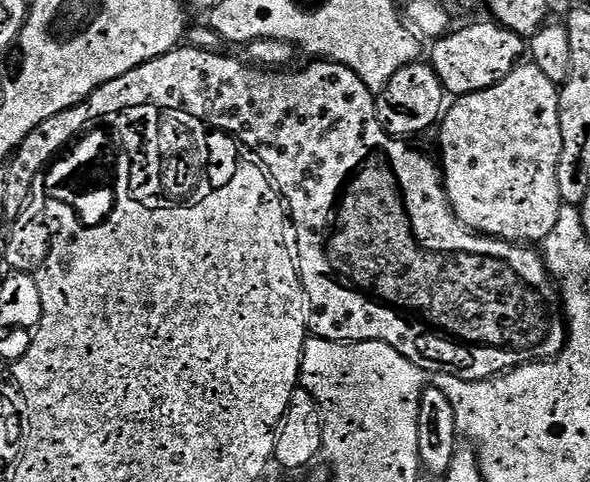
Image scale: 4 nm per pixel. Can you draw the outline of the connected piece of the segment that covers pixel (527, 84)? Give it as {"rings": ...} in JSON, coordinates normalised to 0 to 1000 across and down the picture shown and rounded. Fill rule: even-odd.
{"rings":[[[881,131],[856,164],[849,164],[836,180],[817,185],[807,193],[786,193],[773,199],[763,212],[761,224],[749,237],[744,268],[744,317],[751,324],[747,334],[747,373],[758,398],[758,423],[763,425],[771,452],[793,475],[820,490],[842,492],[847,500],[868,504],[917,504],[944,471],[951,419],[944,396],[944,338],[951,322],[951,255],[947,253],[947,185],[942,170],[929,164],[920,147],[905,131]]]}

